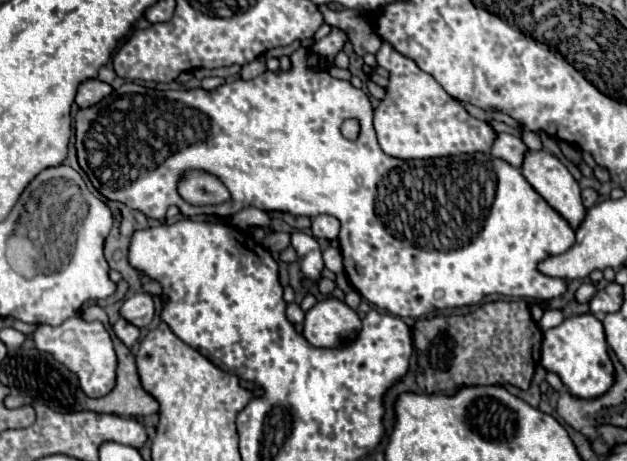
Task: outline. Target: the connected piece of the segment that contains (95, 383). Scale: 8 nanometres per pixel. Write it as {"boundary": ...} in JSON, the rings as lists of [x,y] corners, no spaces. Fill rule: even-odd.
{"boundary":[[[82,316],[68,318],[60,326],[38,326],[32,334],[34,346],[42,352],[52,354],[54,360],[64,364],[70,372],[78,376],[80,388],[90,398],[106,396],[116,384],[116,352],[112,338],[102,322],[86,322]]]}

